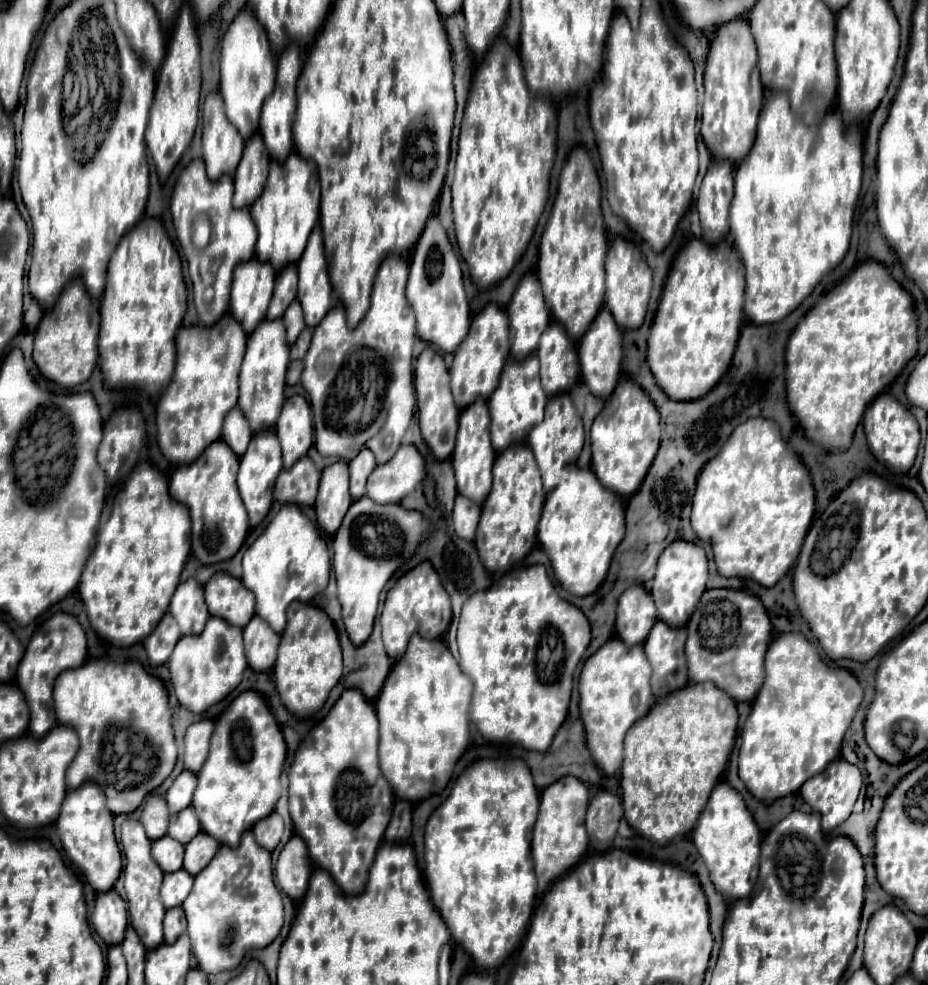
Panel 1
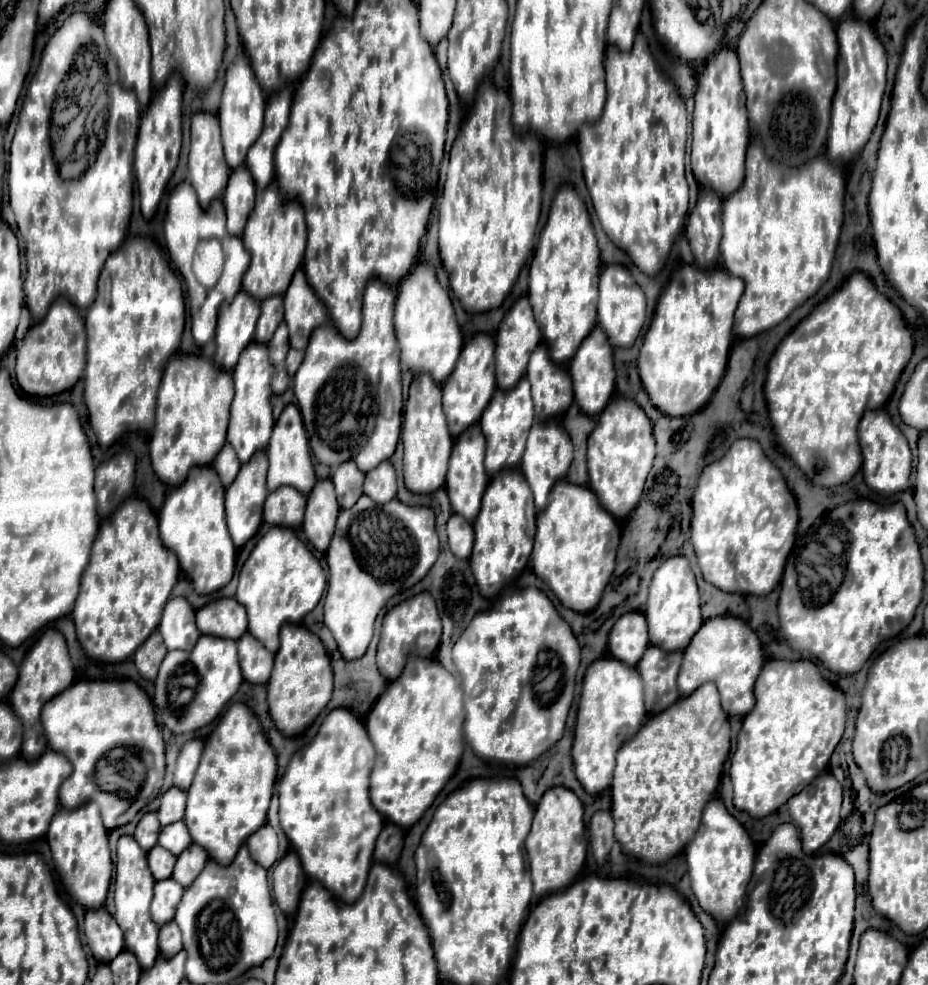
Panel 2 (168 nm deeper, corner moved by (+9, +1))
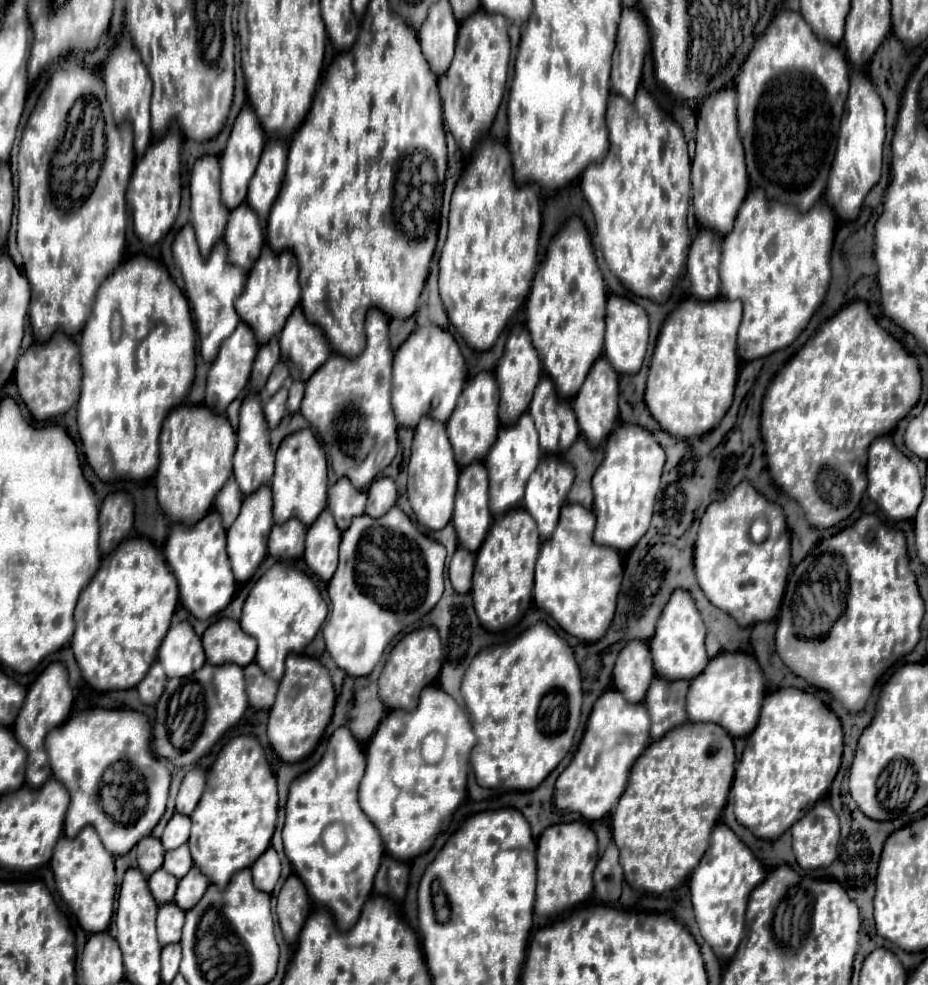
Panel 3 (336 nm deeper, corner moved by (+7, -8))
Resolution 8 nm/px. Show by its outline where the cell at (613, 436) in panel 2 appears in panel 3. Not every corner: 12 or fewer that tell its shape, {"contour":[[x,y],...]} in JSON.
{"contour":[[620,423],[592,477],[594,539],[630,551],[648,531],[664,451]]}

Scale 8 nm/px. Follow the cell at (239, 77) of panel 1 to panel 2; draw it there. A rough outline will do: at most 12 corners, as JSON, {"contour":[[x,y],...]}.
{"contour":[[246,54],[226,72],[218,120],[236,170],[262,132],[266,98]]}

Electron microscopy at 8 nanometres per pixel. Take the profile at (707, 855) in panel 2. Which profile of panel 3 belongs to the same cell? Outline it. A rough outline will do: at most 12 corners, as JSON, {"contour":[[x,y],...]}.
{"contour":[[726,823],[690,875],[696,923],[718,959],[744,937],[766,871]]}

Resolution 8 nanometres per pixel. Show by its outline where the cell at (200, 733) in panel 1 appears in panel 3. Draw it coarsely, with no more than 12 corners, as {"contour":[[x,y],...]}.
{"contour":[[202,767],[190,769],[176,797],[176,811],[190,815],[206,783]]}

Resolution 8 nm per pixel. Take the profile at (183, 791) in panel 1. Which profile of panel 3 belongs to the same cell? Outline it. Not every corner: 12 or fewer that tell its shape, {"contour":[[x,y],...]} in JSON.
{"contour":[[174,813],[162,833],[164,849],[188,841],[188,815]]}

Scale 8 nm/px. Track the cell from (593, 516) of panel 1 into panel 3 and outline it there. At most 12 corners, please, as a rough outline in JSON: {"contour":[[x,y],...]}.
{"contour":[[566,503],[536,561],[534,603],[580,641],[612,623],[622,555]]}

